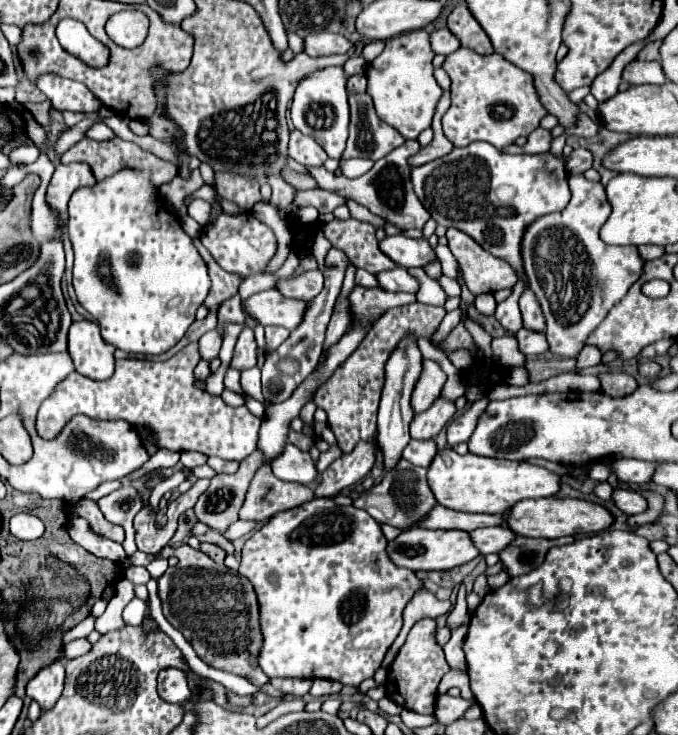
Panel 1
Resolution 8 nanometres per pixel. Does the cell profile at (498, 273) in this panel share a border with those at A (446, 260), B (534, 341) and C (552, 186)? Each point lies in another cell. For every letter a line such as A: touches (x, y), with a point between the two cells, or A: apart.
A: touches (454, 256)
B: apart
C: touches (486, 250)

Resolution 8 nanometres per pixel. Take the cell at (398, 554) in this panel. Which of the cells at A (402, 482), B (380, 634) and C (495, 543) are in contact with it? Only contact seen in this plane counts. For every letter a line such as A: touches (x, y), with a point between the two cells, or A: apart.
A: touches (409, 529)
B: touches (395, 563)
C: touches (475, 544)

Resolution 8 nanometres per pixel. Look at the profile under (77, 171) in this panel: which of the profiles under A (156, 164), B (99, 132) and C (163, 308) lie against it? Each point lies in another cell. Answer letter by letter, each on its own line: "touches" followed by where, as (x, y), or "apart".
A: touches (83, 162)
B: apart
C: touches (71, 195)

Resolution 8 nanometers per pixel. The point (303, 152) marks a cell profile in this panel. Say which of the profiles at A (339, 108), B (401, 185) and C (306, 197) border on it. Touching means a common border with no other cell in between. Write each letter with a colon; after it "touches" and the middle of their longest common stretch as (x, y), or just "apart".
A: touches (313, 139)
B: touches (314, 166)
C: apart

